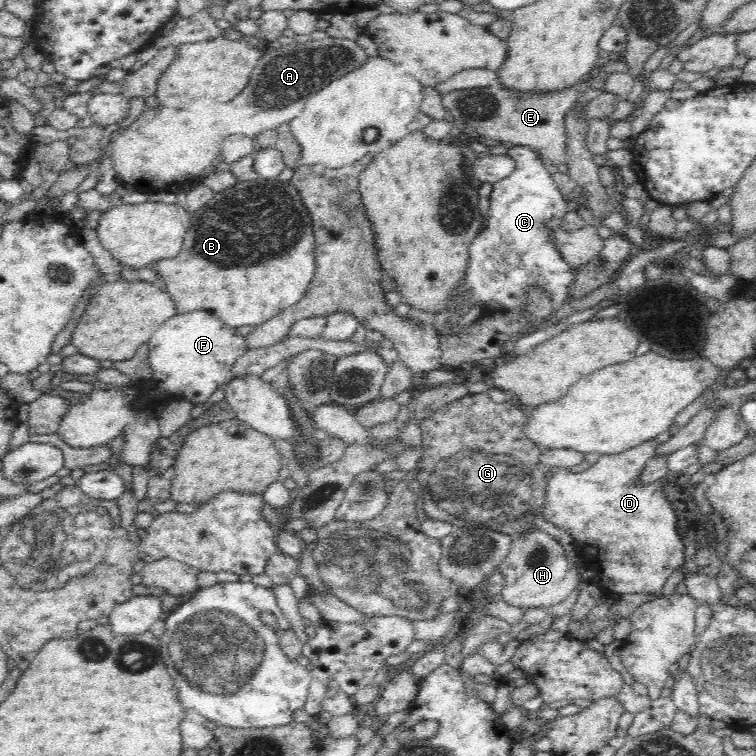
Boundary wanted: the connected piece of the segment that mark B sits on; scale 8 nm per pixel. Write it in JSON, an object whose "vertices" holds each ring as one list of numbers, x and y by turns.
{"vertices":[[260,178,254,181,239,181,235,186,216,193,214,198,200,212,196,212,192,216,194,216,192,226,188,228,188,234,186,234,186,240,184,240,184,250,180,252,180,256,170,258,170,260,159,260,154,264,157,273,160,274,160,278,166,284,166,292,174,298,174,304,176,304,180,314,194,312,195,310,207,310,218,313,224,323,231,327,258,326,270,320,272,316,276,316,281,310,298,303,304,297,310,282,313,280,316,268,315,236,312,218,308,213,308,209,306,209,298,190,290,182,279,182,277,178,274,180]]}

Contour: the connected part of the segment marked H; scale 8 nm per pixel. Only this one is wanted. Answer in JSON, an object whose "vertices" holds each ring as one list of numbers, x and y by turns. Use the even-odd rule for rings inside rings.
{"vertices":[[530,528,526,532,515,533,508,556,500,562,496,570,505,578,500,592,503,600,516,607,551,608,570,596,570,592,581,582,578,564,569,564,565,550,556,539,540,529]]}

